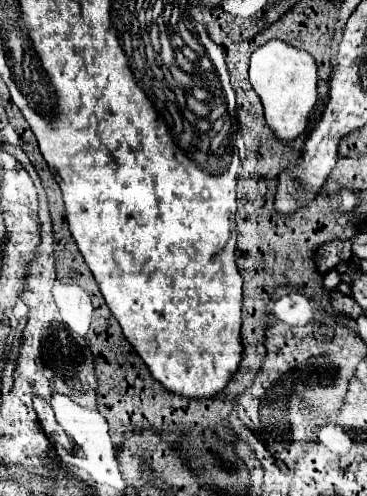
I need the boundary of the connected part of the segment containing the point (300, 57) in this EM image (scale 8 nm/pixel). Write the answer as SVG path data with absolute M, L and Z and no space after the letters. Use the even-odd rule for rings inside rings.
M269 40L251 56L249 82L263 102L265 120L273 128L275 136L281 142L303 138L307 132L309 116L315 110L317 102L317 64L313 56L303 50L295 50L281 40Z

